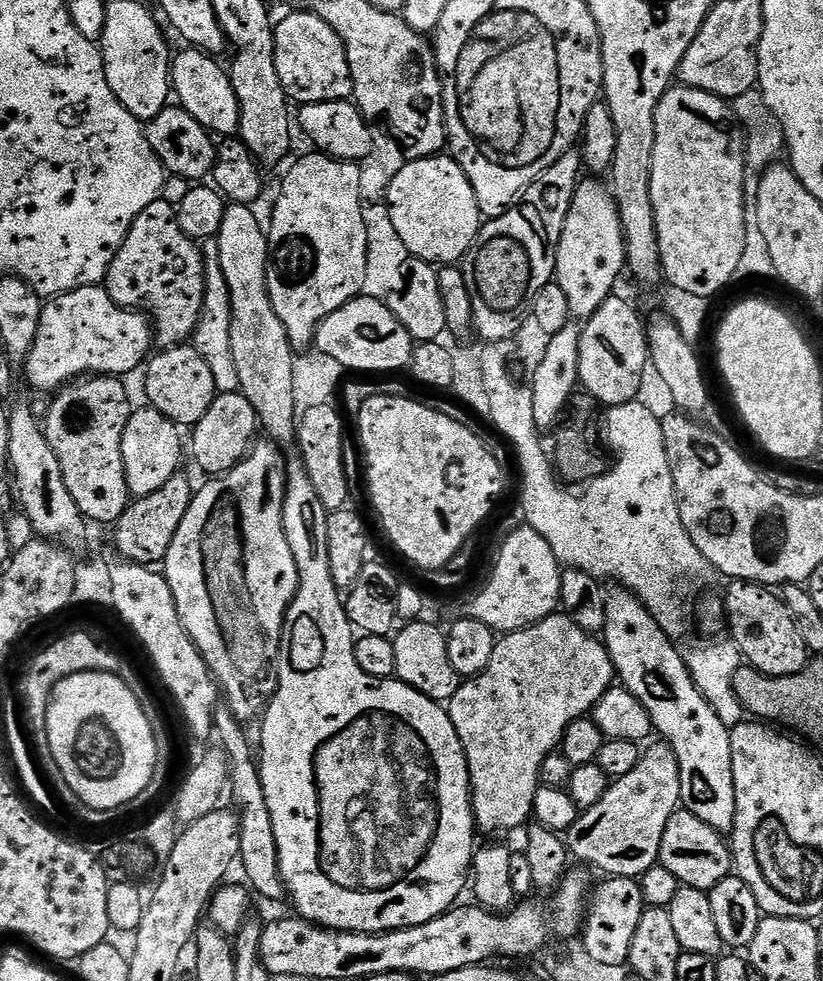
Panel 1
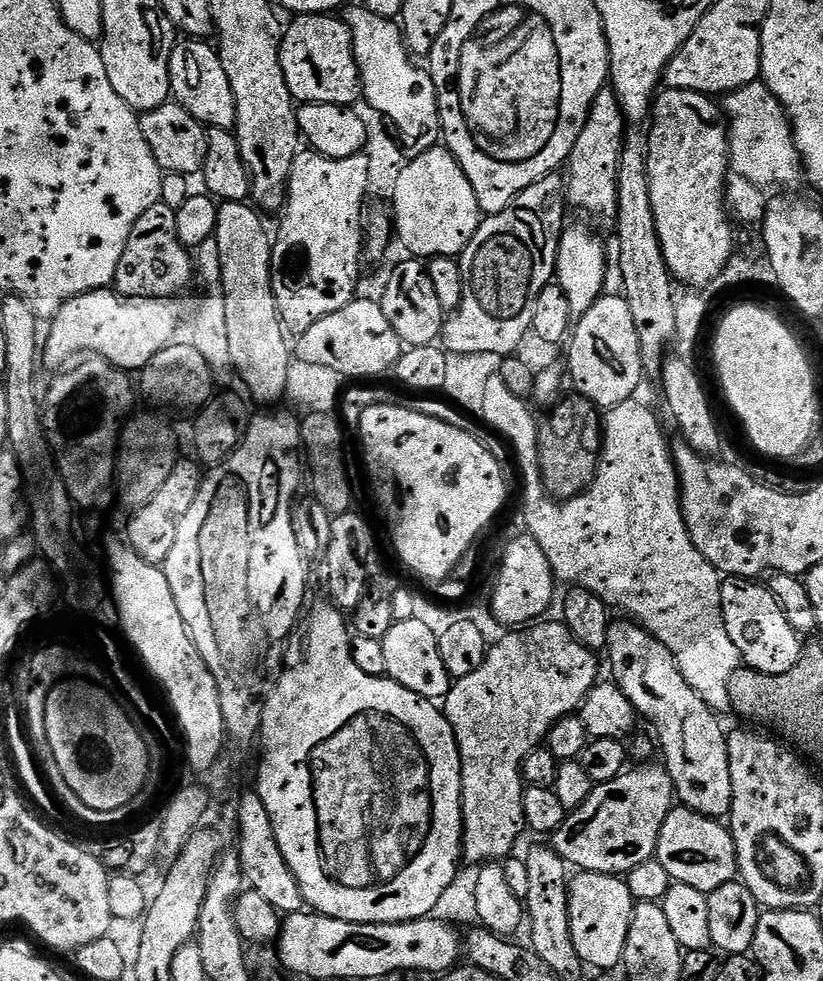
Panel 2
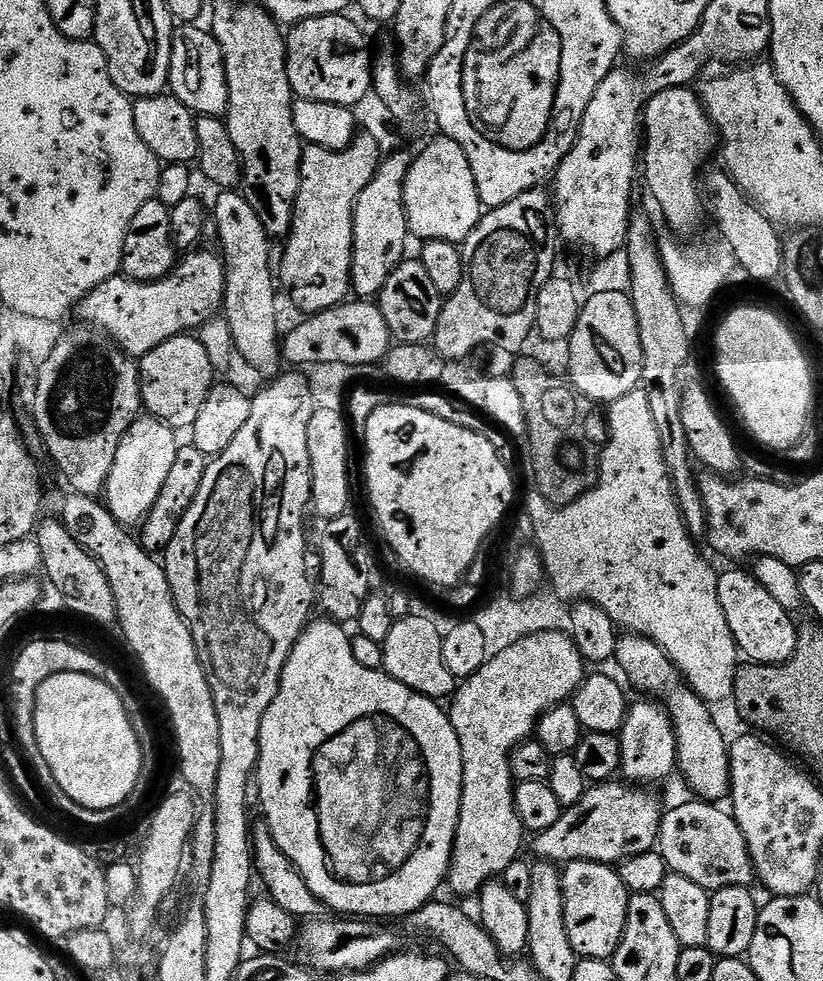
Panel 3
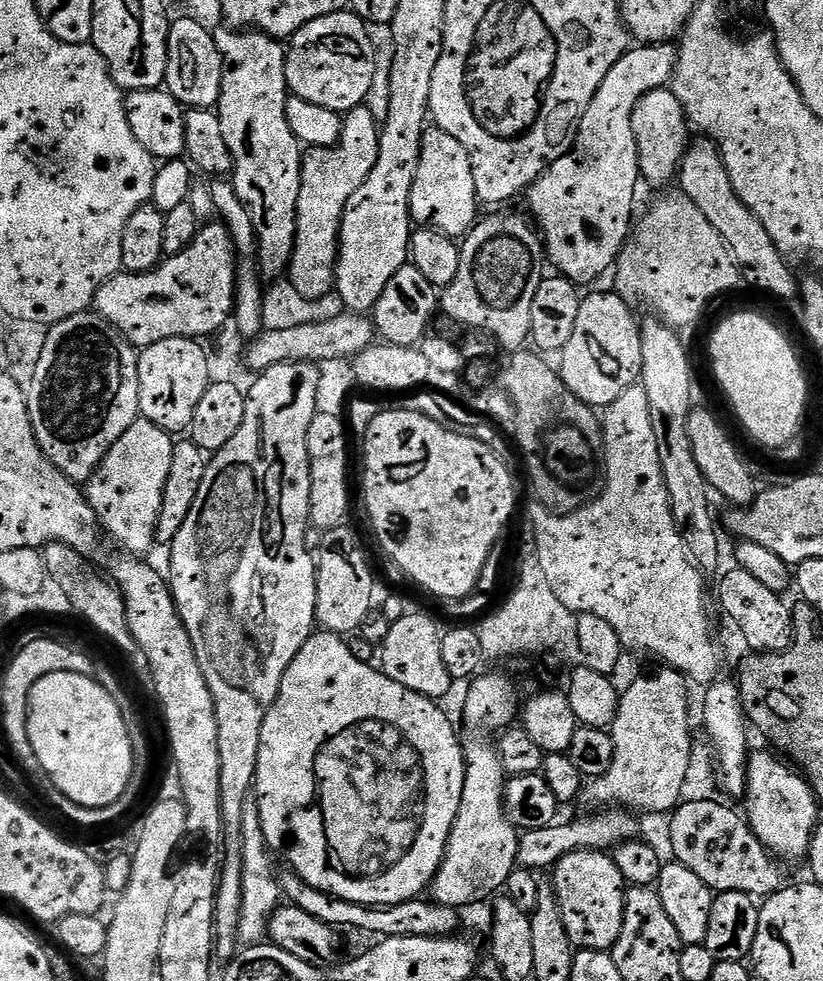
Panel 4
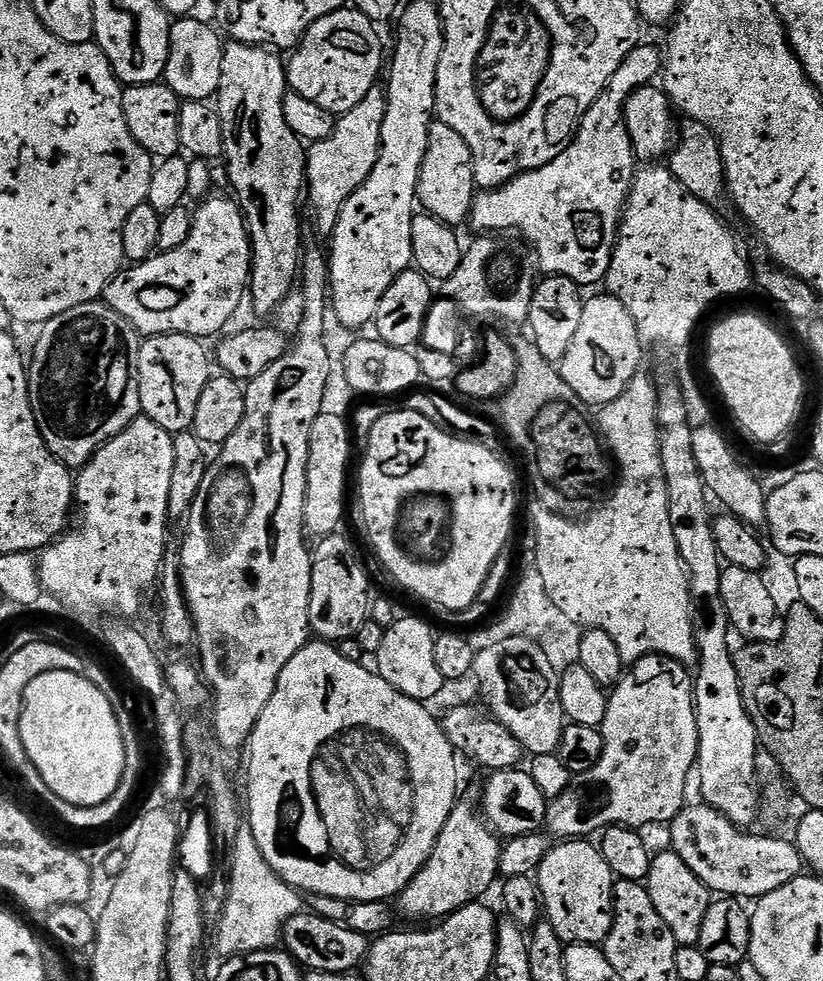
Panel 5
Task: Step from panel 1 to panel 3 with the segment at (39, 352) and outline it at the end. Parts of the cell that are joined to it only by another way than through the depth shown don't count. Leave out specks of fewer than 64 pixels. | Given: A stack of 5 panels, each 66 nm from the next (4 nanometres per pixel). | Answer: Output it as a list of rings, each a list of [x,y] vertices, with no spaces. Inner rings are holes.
[[[216,250],[200,251],[189,251],[185,255],[188,257],[183,257],[174,271],[160,280],[111,276],[80,303],[78,313],[84,319],[81,321],[98,326],[99,331],[111,336],[133,358],[150,354],[150,350],[170,338],[199,330],[221,311],[224,302],[224,258]]]

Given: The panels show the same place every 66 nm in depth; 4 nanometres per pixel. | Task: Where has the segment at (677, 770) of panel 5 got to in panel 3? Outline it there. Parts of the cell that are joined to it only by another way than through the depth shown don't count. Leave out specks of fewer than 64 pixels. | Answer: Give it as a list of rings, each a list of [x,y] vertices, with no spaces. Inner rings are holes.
[[[654,700],[646,702],[636,701],[629,707],[627,718],[620,731],[620,764],[621,775],[631,783],[652,786],[656,780],[666,779],[677,769],[677,740],[676,732],[672,730],[672,720],[668,716],[668,711],[661,703]]]

